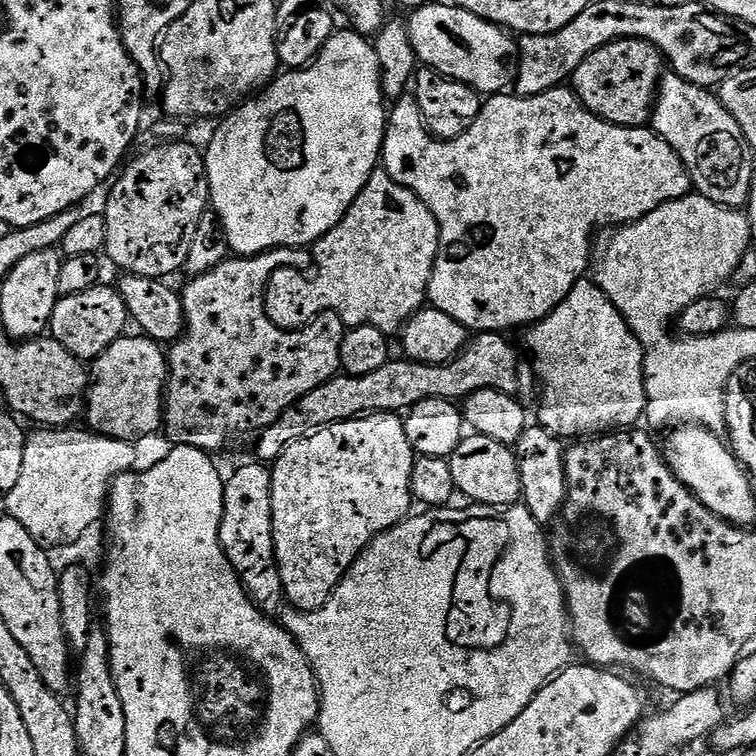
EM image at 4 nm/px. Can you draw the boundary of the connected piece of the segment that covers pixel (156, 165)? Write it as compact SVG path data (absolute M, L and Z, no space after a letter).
M160 142L141 156L133 155L123 165L122 171L111 185L108 205L102 209L106 226L106 242L103 251L121 269L121 273L133 272L139 276L168 278L171 272L180 272L190 254L190 242L194 230L209 207L208 175L204 172L204 157L201 149L181 142Z

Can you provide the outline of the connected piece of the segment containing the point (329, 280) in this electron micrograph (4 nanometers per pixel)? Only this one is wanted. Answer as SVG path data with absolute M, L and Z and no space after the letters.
M383 170L373 172L364 189L354 198L350 210L311 249L314 267L312 276L298 268L279 268L270 274L264 291L264 309L274 326L294 332L304 327L322 312L333 312L342 318L345 329L374 326L389 334L403 329L410 317L425 307L430 286L430 274L440 245L440 231L434 214L406 186L394 182Z

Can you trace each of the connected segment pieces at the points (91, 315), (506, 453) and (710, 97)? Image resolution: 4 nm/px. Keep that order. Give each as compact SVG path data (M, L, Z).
M101 282L90 290L82 290L82 294L61 296L54 306L54 314L50 325L51 339L56 340L70 354L85 362L95 361L114 341L125 335L129 327L130 317L126 310L126 302L122 302L119 291L115 287L107 288Z
M468 434L452 452L450 463L457 493L461 497L469 496L472 504L485 504L491 508L509 508L511 504L521 503L520 461L516 459L516 453L509 445L494 442L494 438Z
M665 71L652 106L650 127L672 147L674 154L678 154L692 179L692 188L699 195L727 208L743 209L747 205L748 195L754 187L754 152L748 147L742 126L734 122L730 110L722 106L715 91L686 82L677 72Z

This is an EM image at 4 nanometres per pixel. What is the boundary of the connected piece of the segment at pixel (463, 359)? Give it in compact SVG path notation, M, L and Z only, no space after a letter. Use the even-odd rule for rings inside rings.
M478 332L465 344L454 359L445 364L419 364L407 358L389 359L386 366L374 370L374 374L345 376L337 374L322 386L310 390L294 406L290 406L269 428L259 433L255 459L260 462L274 462L294 442L311 432L337 424L343 420L354 420L374 412L403 413L418 402L438 398L463 402L478 390L498 390L507 396L524 398L534 388L534 373L525 357L508 341L502 332Z

